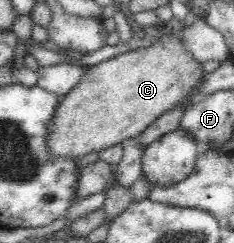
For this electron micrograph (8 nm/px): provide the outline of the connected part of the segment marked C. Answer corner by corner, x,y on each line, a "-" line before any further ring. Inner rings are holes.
166,29
158,32
157,41
150,47
126,51
122,55
84,68
81,80
66,95
60,97
46,124
45,146
48,154
76,162
88,153
98,153
139,136
164,111
192,96
198,78
202,75
199,65
184,43

